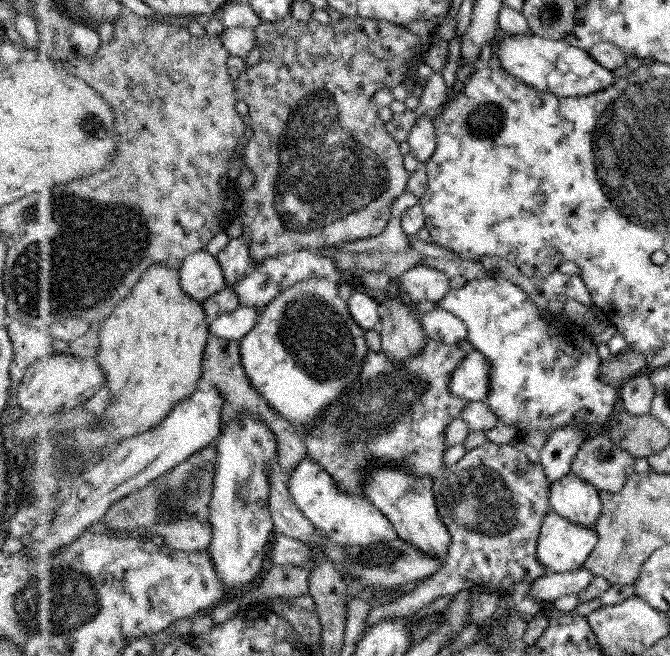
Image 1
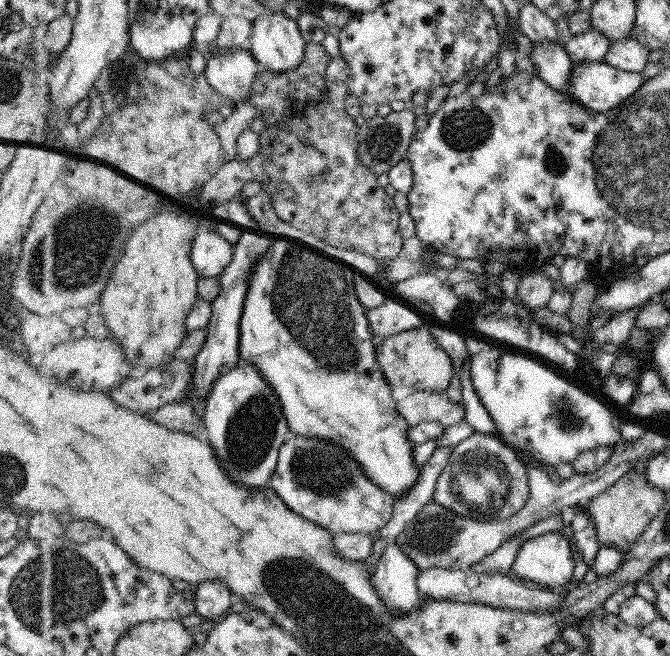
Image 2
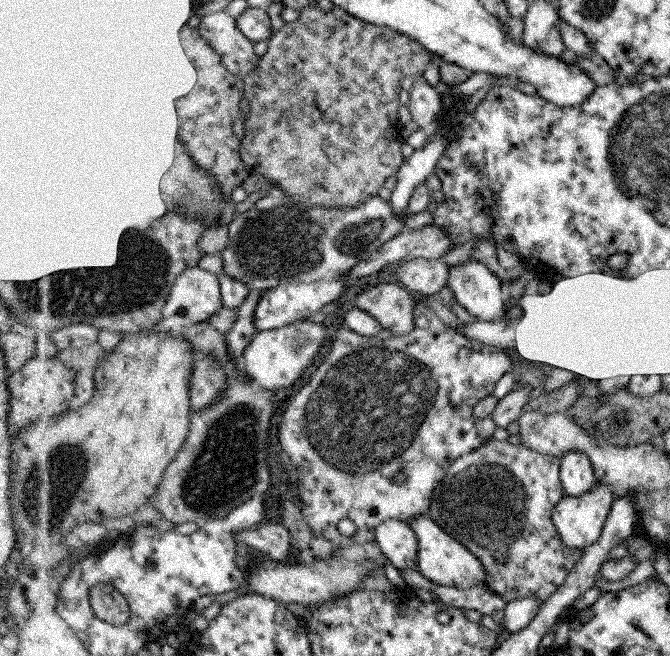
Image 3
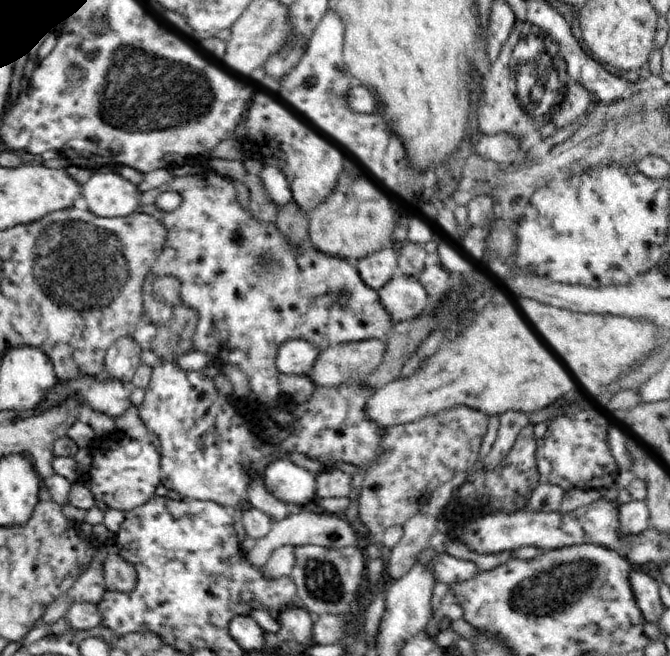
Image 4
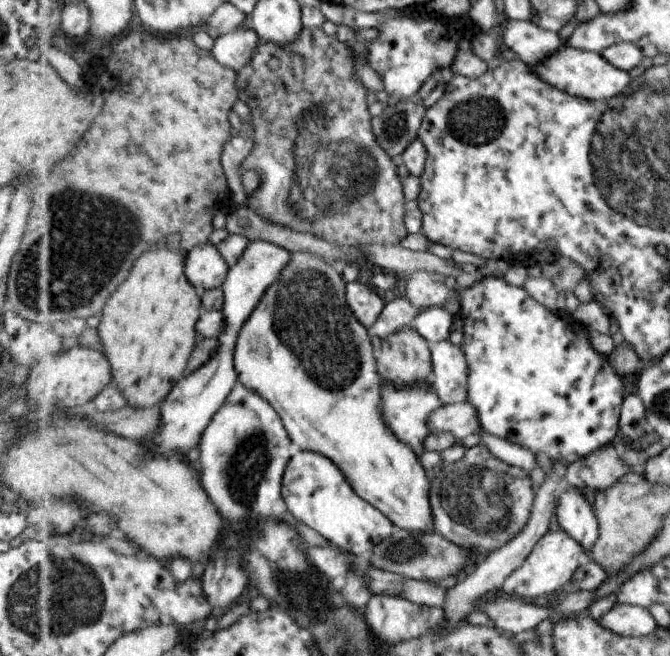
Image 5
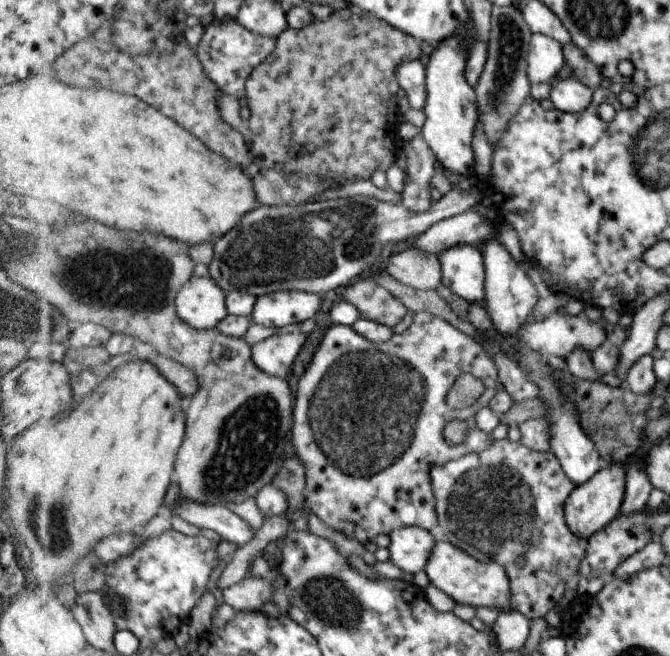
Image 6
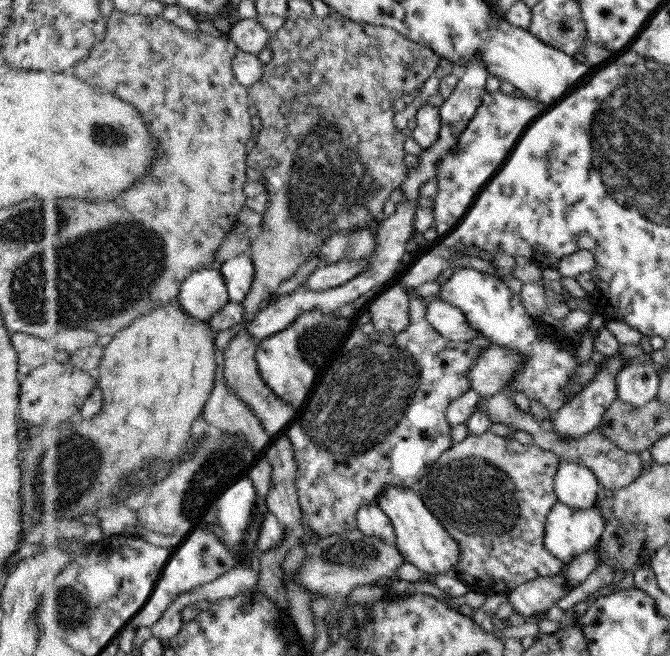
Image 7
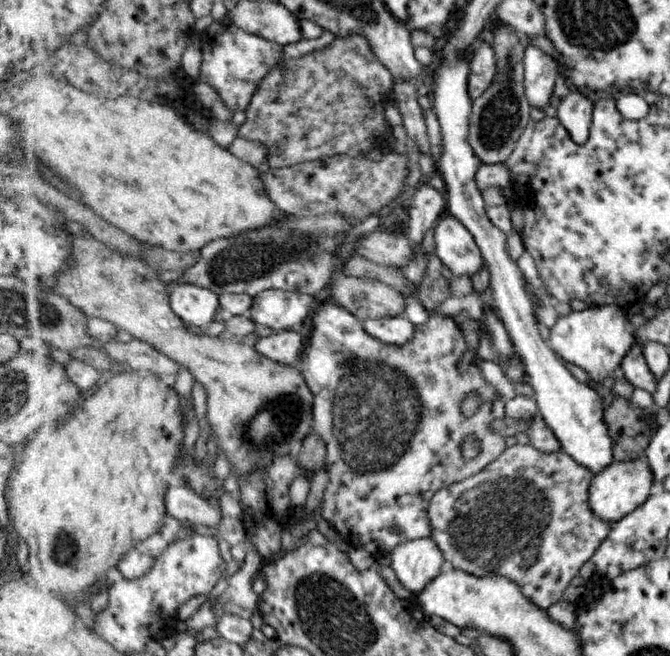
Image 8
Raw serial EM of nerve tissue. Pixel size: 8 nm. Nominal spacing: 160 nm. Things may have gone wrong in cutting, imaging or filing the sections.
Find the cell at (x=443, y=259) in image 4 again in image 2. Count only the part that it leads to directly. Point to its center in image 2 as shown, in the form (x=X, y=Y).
(x=213, y=255)

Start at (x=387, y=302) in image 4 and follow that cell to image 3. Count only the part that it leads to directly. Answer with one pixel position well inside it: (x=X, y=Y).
(x=278, y=308)

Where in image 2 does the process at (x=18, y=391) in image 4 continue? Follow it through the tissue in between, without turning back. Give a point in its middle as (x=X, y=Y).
(x=549, y=560)

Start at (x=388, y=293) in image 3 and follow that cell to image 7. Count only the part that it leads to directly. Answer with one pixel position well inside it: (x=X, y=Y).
(x=390, y=306)

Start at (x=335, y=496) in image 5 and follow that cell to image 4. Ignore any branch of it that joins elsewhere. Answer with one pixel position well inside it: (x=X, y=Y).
(x=106, y=194)

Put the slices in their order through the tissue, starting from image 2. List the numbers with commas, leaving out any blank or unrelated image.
2, 5, 1, 7, 3, 6, 8, 4

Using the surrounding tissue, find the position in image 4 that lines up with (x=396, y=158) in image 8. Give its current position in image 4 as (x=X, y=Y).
(x=400, y=501)

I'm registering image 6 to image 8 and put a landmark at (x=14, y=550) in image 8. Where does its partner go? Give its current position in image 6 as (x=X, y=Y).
(x=13, y=552)

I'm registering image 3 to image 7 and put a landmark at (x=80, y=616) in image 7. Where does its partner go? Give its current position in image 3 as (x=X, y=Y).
(x=73, y=610)

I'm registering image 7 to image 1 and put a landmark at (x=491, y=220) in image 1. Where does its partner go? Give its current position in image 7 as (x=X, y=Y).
(x=481, y=211)

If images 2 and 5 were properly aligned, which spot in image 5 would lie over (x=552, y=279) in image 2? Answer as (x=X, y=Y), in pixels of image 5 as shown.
(x=556, y=268)

